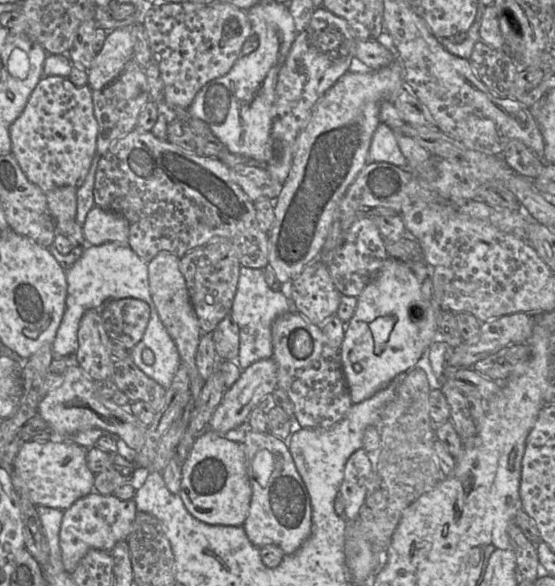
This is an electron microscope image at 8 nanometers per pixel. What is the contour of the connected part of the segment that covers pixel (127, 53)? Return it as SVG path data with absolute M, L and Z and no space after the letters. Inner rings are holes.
M132 26L108 31L101 51L95 56L88 69L88 83L91 90L98 90L115 80L125 64L133 57L134 40Z

